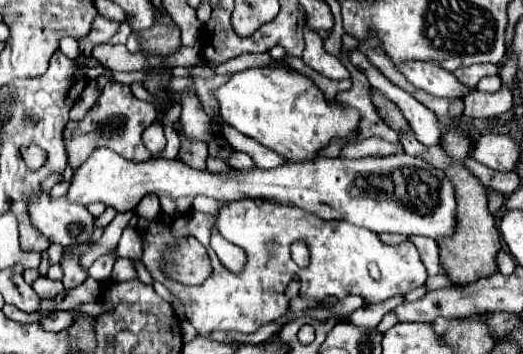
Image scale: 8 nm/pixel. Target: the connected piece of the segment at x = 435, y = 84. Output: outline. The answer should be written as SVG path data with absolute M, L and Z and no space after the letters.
M408 62L400 66L400 72L408 78L408 82L412 82L416 88L426 90L432 96L466 98L472 92L472 88L458 82L452 72L438 68L430 62Z

